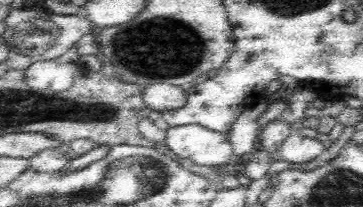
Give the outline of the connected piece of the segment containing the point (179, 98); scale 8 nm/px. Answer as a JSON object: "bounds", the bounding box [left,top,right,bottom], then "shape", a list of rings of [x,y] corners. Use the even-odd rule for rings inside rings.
{"bounds":[142,83,186,113],"shape":[[[157,83],[143,89],[142,99],[149,110],[164,113],[181,108],[185,104],[186,94],[181,88]]]}

